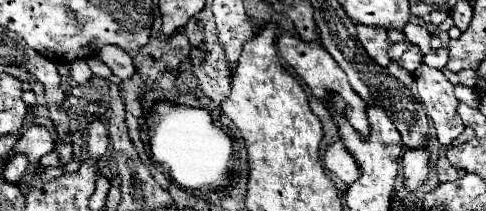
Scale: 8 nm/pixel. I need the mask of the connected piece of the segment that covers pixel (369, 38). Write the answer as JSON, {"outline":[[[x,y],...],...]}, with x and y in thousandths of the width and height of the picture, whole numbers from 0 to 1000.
{"outline":[[[735,118],[735,166],[739,166],[739,194],[747,204],[751,242],[759,251],[759,270],[767,270],[767,289],[776,289],[788,327],[796,327],[796,308],[800,308],[796,147],[784,128]]]}

